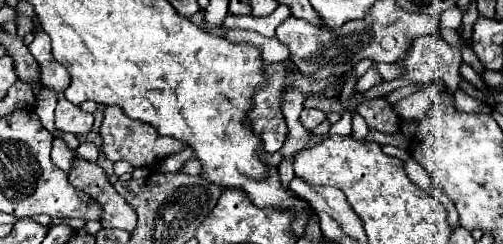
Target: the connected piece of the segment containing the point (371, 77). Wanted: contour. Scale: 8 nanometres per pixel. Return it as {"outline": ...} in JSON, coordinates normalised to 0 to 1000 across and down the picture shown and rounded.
{"outline":[[[742,270],[742,287],[734,279],[718,320],[714,320],[714,336],[710,336],[710,352],[706,352],[706,369],[734,369],[734,361],[742,361],[742,352],[753,352],[753,344],[761,344],[765,328],[757,320],[757,303],[753,303],[753,287]]]}

